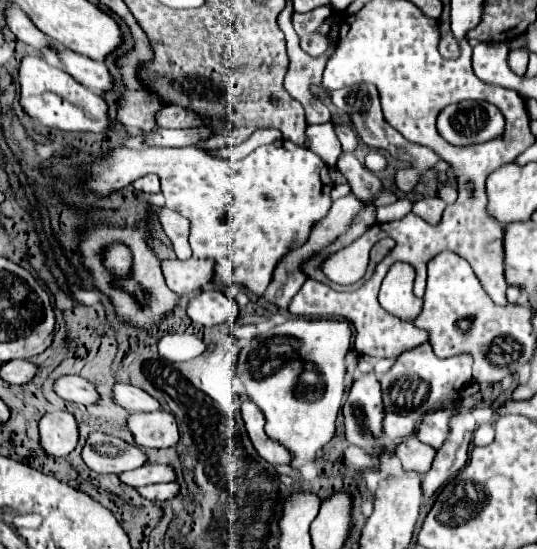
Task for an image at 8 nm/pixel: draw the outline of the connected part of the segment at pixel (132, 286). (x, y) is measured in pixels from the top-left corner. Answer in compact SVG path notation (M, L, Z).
M117 244L117 246L109 246L105 252L105 266L119 276L119 286L127 292L139 294L141 300L141 290L139 286L131 280L131 252L127 250L127 246Z

